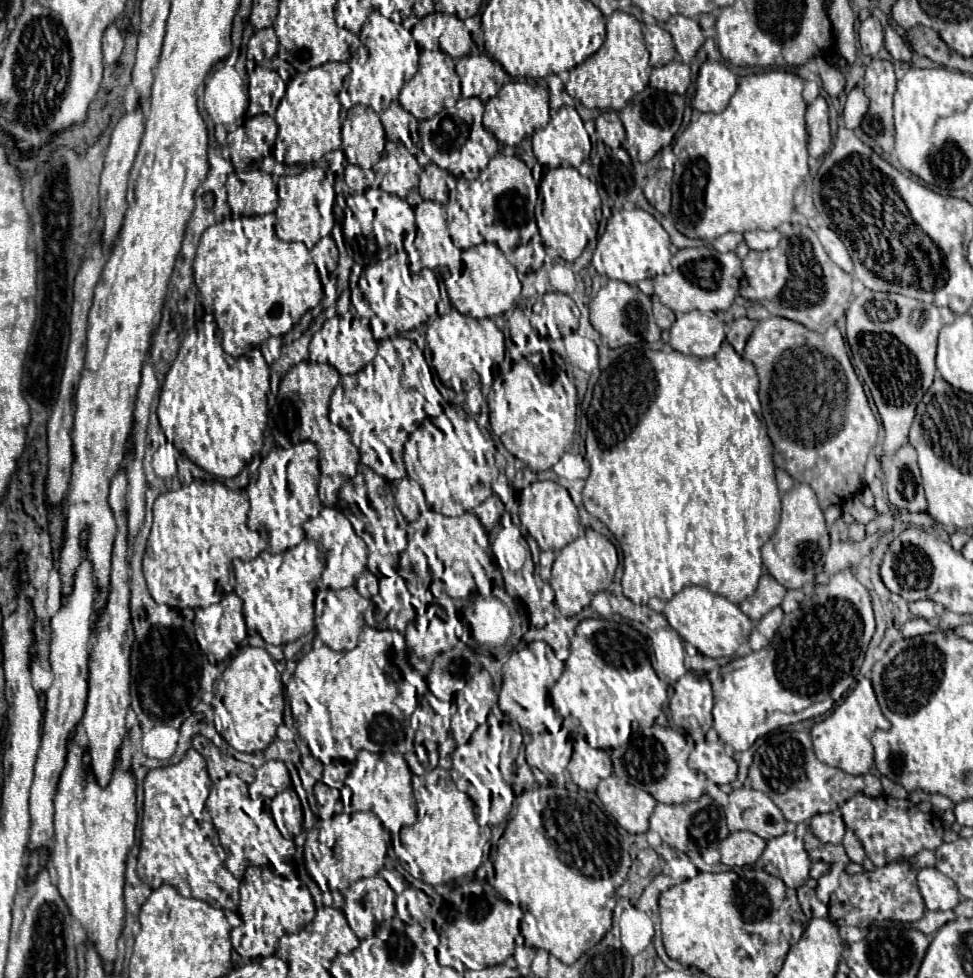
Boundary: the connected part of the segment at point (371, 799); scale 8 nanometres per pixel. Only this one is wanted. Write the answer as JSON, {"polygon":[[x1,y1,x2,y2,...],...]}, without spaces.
{"polygon":[[358,752,358,758,346,778,346,786,352,790,352,810,370,810,374,812,386,830,400,832,404,826,412,826,416,822,416,802,412,794,412,772,397,752]]}

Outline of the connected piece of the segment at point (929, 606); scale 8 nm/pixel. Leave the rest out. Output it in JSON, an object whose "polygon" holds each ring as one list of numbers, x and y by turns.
{"polygon":[[918,600,918,602,910,602,908,608,910,608,910,612,912,612,916,618,930,620,930,618,936,616,936,610,934,610,932,600]]}

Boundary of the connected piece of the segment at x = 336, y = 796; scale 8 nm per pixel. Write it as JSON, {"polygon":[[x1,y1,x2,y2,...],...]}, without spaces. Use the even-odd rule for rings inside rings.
{"polygon":[[316,782,314,786,314,795,318,804,318,812,322,820,332,818,334,814,334,806,337,803,342,803,340,790,342,788,331,788,324,784,324,782]]}

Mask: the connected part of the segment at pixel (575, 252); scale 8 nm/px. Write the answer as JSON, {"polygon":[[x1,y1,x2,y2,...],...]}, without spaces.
{"polygon":[[554,168,548,170,540,180,540,196,542,196,542,216,550,224,552,232,552,238,546,238,548,246,558,250,560,258,564,258,566,262,574,262,582,254,584,246,589,241,597,239,594,214,602,205,597,184,590,182,588,178,582,178,576,168]]}

